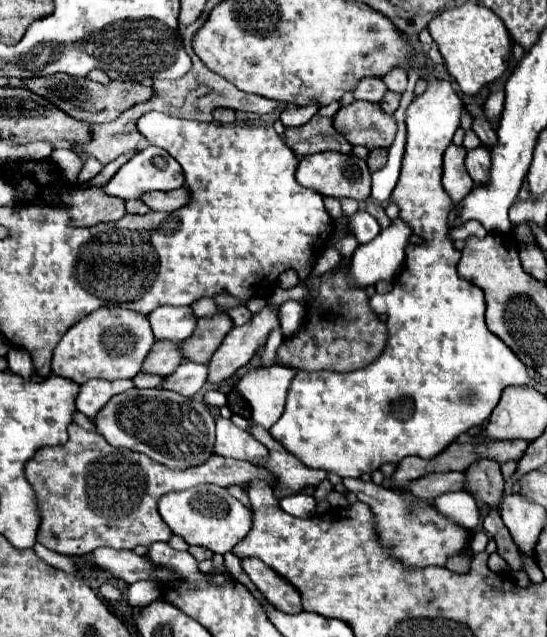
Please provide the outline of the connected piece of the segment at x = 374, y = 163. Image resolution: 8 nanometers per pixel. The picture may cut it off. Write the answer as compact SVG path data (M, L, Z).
M372 149L370 155L368 155L368 167L370 171L376 171L376 169L382 169L386 165L386 155L388 151L386 149Z

